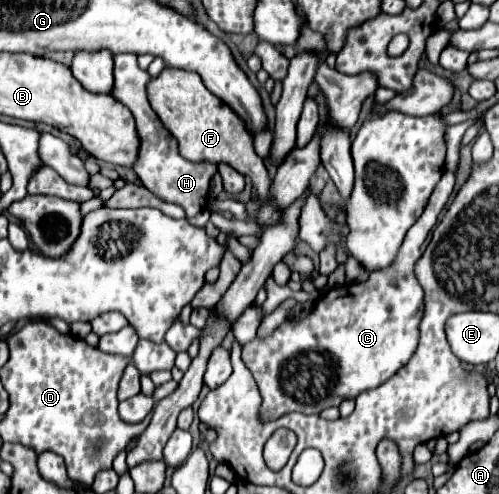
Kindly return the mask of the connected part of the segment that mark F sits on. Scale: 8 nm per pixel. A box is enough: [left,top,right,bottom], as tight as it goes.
[146,66,286,226]

